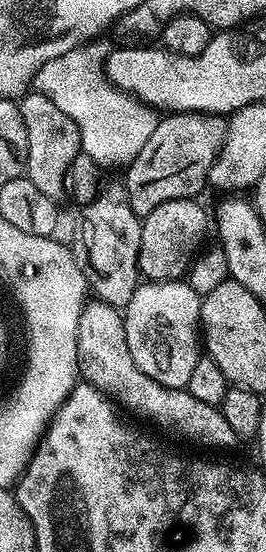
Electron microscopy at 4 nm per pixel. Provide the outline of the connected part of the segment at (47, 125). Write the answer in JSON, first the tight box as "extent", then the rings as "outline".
{"extent":[17,91,82,201],"outline":[[[27,91],[17,105],[20,118],[24,118],[24,130],[28,130],[28,158],[24,175],[32,182],[32,186],[48,194],[48,198],[61,201],[66,196],[68,166],[72,166],[72,158],[82,151],[80,130],[76,122],[72,122],[72,118],[68,118],[68,114],[64,114],[56,102],[52,102],[52,98],[44,98],[44,94],[39,92]]]}

